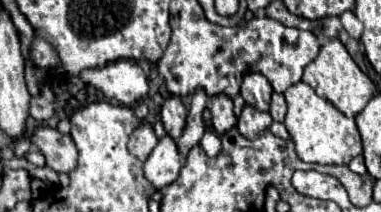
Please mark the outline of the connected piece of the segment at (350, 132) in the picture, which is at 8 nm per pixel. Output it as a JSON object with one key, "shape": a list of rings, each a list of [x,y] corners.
{"shape":[[[306,82],[292,84],[286,92],[286,120],[284,126],[296,146],[300,160],[318,164],[348,164],[354,156],[362,154],[362,140],[352,118],[346,118],[330,100],[320,98]]]}

